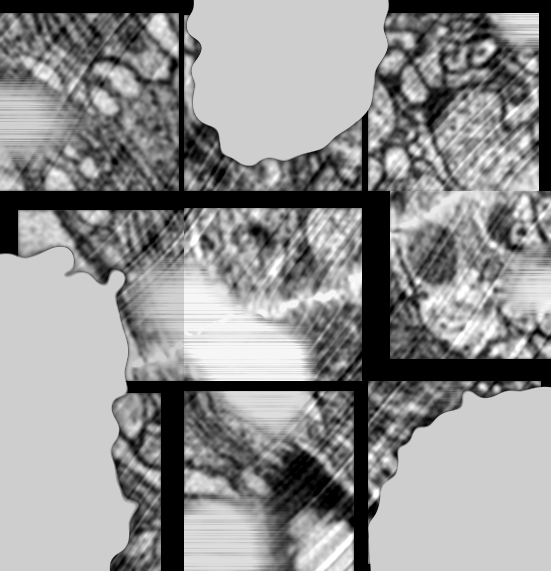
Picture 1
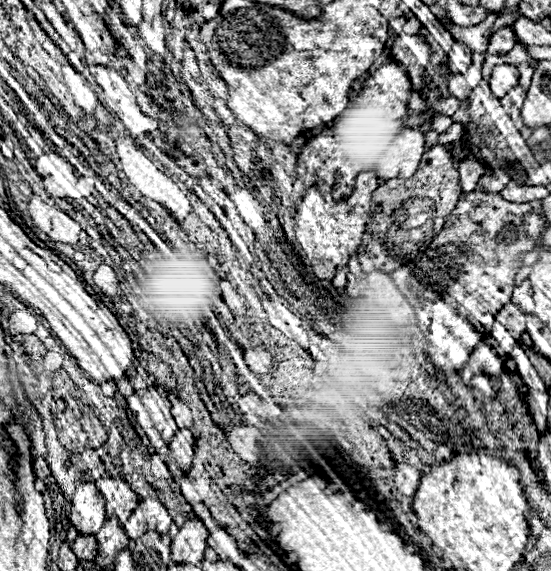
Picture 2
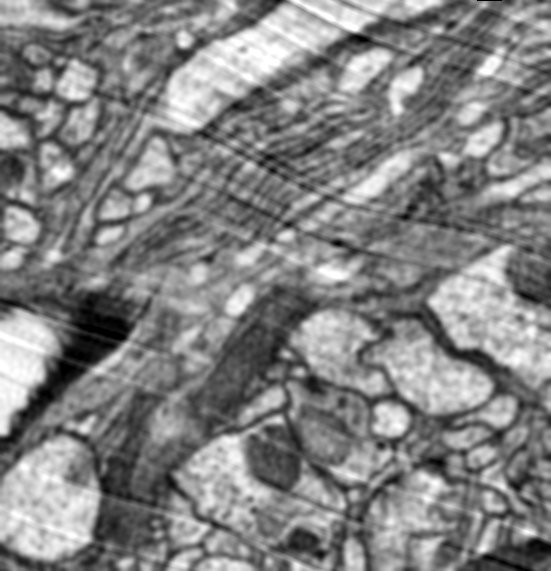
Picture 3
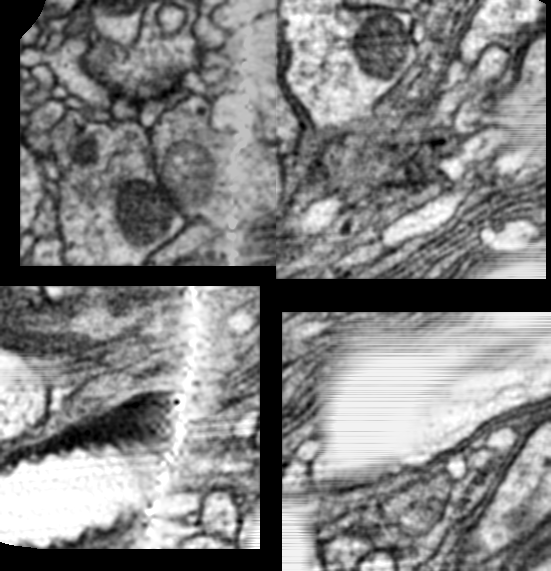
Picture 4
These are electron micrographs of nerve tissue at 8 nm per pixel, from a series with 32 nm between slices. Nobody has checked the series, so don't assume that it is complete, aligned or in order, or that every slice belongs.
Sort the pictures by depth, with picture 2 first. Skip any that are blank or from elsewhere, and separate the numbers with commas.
2, 4, 3, 1

